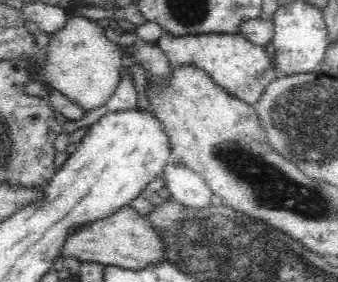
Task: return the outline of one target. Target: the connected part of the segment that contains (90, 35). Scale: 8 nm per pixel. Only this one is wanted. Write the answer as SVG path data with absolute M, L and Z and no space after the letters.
M73 17L66 20L61 30L49 36L44 63L48 86L86 111L106 105L121 81L122 59L117 46L104 35L103 28L86 17Z

